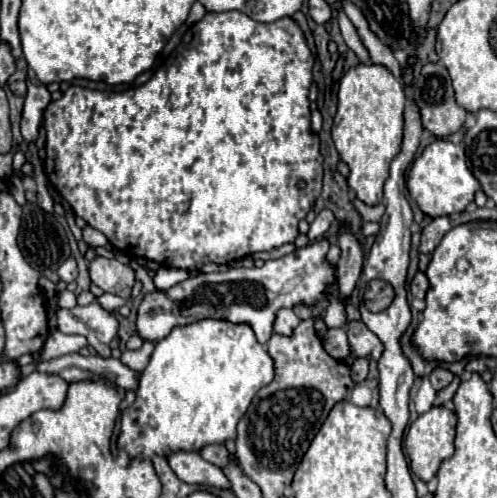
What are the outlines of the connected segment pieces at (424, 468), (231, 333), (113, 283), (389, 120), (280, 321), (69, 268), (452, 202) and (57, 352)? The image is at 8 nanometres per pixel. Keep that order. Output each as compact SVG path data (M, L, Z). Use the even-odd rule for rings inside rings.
M445 406L431 408L429 412L421 414L411 426L405 436L405 452L409 456L411 470L423 480L431 482L431 478L437 474L441 462L453 454L453 440L455 440L455 424L457 418L453 412L449 412Z
M203 318L187 326L175 326L163 340L155 344L149 366L141 372L137 400L121 416L119 448L135 456L167 456L167 450L201 450L207 444L223 444L235 438L235 428L247 412L257 390L267 386L275 376L273 358L261 346L249 324L233 324L227 320Z
M97 256L89 264L89 274L91 274L91 282L97 284L103 292L111 292L121 298L131 296L131 288L135 284L135 270L129 268L127 264L121 264L115 258L109 260Z
M357 64L345 72L337 94L337 114L333 118L333 142L343 162L349 164L349 188L367 204L383 200L383 184L389 174L391 158L403 140L405 94L401 82L381 64Z
M281 308L275 314L275 322L273 322L273 332L277 334L291 334L291 330L299 324L299 318L293 314L293 310L289 308Z
M67 258L61 268L58 268L57 274L63 282L73 282L75 276L77 276L77 264L75 264L75 258Z
M435 140L433 144L429 144L407 172L407 190L411 198L431 218L463 212L467 204L473 202L473 196L479 188L481 186L477 178L467 168L465 150L449 140Z
M51 330L43 348L43 360L55 360L59 356L79 352L83 346L87 346L85 336L71 336L71 334Z

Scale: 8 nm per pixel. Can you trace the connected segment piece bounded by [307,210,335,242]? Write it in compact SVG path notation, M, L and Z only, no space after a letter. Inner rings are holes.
M321 210L321 212L317 214L317 218L315 218L315 222L311 224L309 232L307 232L309 240L313 242L313 240L317 240L317 238L323 238L325 232L329 230L329 226L333 224L333 220L335 220L335 216L333 216L331 210Z

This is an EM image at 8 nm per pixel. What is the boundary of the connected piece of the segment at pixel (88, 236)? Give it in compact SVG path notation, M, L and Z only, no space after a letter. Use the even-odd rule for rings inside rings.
M85 226L83 228L83 240L91 246L91 248L97 248L97 246L105 246L107 244L107 238L103 234L99 234L99 230L91 228L91 226Z

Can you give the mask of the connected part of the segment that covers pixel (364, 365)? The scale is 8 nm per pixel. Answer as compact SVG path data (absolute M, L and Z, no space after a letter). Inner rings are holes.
M355 358L353 364L351 364L351 378L355 384L363 382L367 378L367 372L369 372L369 360L367 358Z

